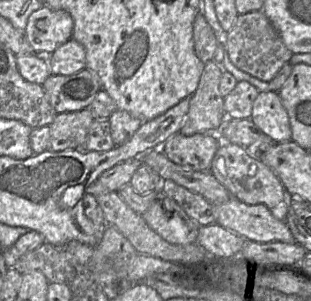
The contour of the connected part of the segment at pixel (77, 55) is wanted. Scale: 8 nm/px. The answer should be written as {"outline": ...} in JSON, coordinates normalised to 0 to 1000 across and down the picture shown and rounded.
{"outline":[[[232,126],[148,193],[167,249],[235,249],[277,226],[273,159]]]}

